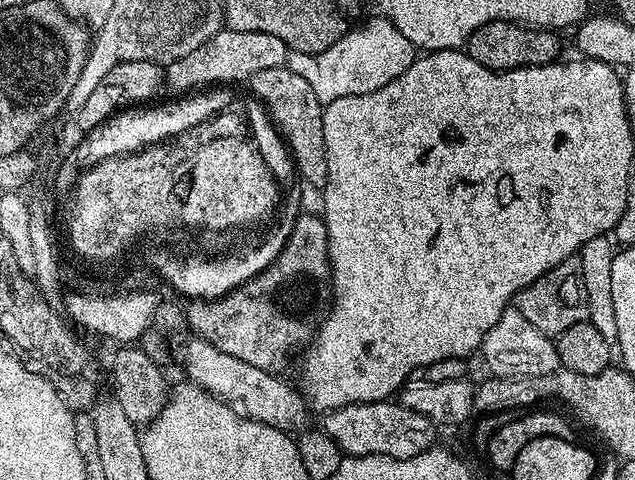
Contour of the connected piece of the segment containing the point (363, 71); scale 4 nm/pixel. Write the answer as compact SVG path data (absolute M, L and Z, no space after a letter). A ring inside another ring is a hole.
M373 16L373 20L365 19L351 32L338 38L330 50L322 50L318 54L289 51L286 66L310 82L310 90L314 90L321 104L329 104L334 102L334 98L346 98L350 94L370 94L370 90L378 90L386 86L386 82L394 82L394 78L402 75L416 61L418 49L412 45L410 38L405 38L402 30L395 28L383 16Z

